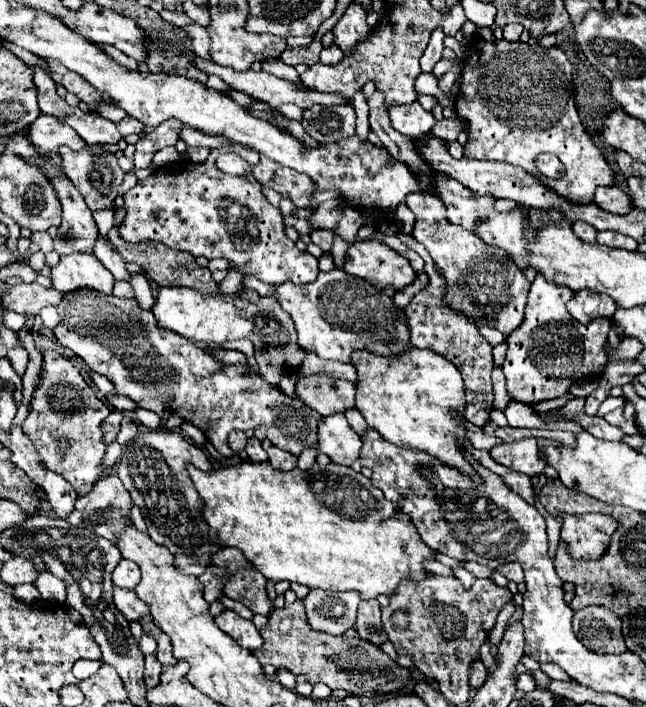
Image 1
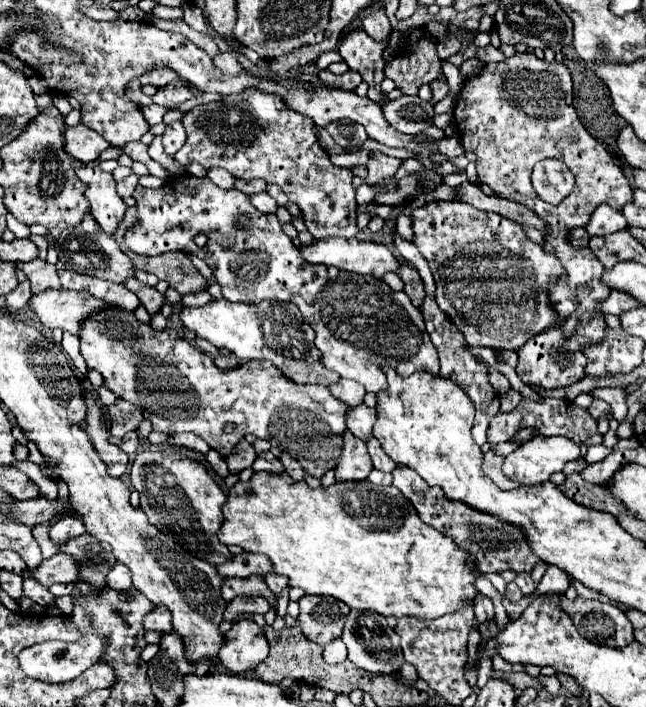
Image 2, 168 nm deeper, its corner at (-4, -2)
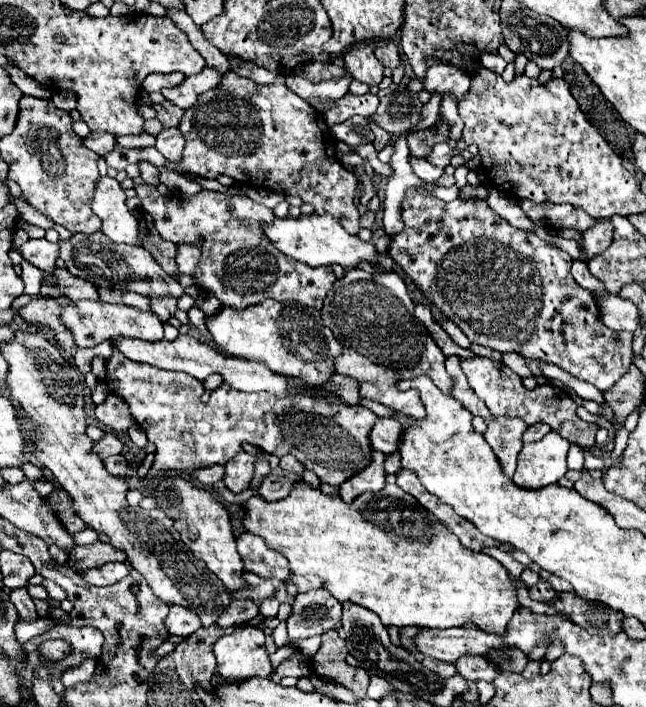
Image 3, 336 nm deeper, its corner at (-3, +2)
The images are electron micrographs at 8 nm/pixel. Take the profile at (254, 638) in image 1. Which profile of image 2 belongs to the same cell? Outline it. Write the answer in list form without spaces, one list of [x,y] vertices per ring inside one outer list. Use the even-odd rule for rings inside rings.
[[[240,619],[226,633],[226,645],[218,653],[222,665],[234,673],[254,669],[268,657],[268,639],[252,619]]]

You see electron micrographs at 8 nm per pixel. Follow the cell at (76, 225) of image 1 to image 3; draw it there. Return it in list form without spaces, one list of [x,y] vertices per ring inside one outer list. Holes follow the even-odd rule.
[[[73,235],[69,241],[61,241],[61,259],[65,261],[67,269],[75,277],[89,279],[97,287],[113,287],[121,291],[137,291],[145,297],[181,297],[183,287],[167,275],[159,263],[151,257],[151,253],[143,247],[133,245],[115,245],[115,251],[103,245],[87,245],[85,235]]]

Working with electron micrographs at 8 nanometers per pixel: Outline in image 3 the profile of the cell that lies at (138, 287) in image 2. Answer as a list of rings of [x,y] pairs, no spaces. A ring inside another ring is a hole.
[[[151,299],[151,311],[161,319],[167,321],[177,311],[177,299]]]

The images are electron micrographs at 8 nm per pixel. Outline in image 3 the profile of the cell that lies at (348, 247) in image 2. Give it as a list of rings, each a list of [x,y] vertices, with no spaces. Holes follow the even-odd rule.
[[[311,213],[311,215],[299,215],[297,219],[293,217],[285,217],[285,219],[279,219],[275,217],[273,223],[269,225],[263,225],[263,231],[267,235],[267,239],[281,251],[285,253],[287,257],[293,257],[297,261],[303,261],[311,267],[319,267],[319,265],[341,265],[343,269],[353,269],[357,267],[357,263],[361,259],[367,259],[369,263],[381,263],[387,271],[393,269],[393,259],[389,255],[381,255],[377,253],[375,249],[375,243],[369,241],[369,243],[363,243],[359,237],[355,235],[349,235],[331,215],[317,215],[317,213]]]

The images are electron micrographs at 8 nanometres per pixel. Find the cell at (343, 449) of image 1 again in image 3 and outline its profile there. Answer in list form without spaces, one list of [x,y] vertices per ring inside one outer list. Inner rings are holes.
[[[373,451],[373,461],[371,465],[361,471],[359,475],[347,479],[341,487],[339,487],[339,495],[345,503],[353,503],[353,499],[357,499],[357,495],[363,495],[365,491],[381,491],[385,487],[385,463],[387,455],[381,455],[379,451]]]

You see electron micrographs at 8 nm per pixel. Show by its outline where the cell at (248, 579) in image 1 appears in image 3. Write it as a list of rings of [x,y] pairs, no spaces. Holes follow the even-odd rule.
[[[233,599],[231,605],[227,607],[227,611],[215,621],[215,625],[219,629],[237,627],[237,625],[243,625],[243,623],[253,621],[257,615],[259,615],[257,603],[253,603],[251,599]]]

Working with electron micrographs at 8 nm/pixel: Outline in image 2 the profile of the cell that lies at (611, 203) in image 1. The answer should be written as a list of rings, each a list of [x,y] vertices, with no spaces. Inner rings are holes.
[[[602,203],[602,207],[594,211],[590,223],[586,225],[586,231],[590,235],[610,235],[610,233],[626,229],[626,225],[628,223],[622,211],[614,211],[614,207],[606,207],[606,203]]]

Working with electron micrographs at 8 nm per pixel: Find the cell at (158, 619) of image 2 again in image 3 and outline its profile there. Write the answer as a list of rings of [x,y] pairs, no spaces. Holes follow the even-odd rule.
[[[171,605],[171,611],[165,619],[165,625],[169,629],[171,635],[191,635],[193,631],[197,631],[201,627],[201,619],[197,619],[197,615],[181,605]]]

